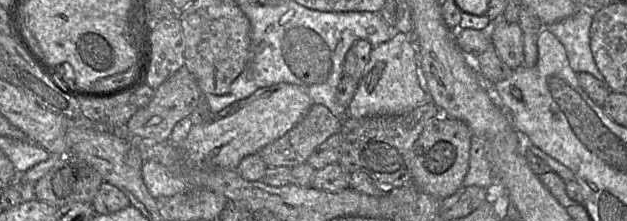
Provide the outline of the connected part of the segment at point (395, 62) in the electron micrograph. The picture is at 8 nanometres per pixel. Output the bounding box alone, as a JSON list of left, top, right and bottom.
[347,33,425,118]

